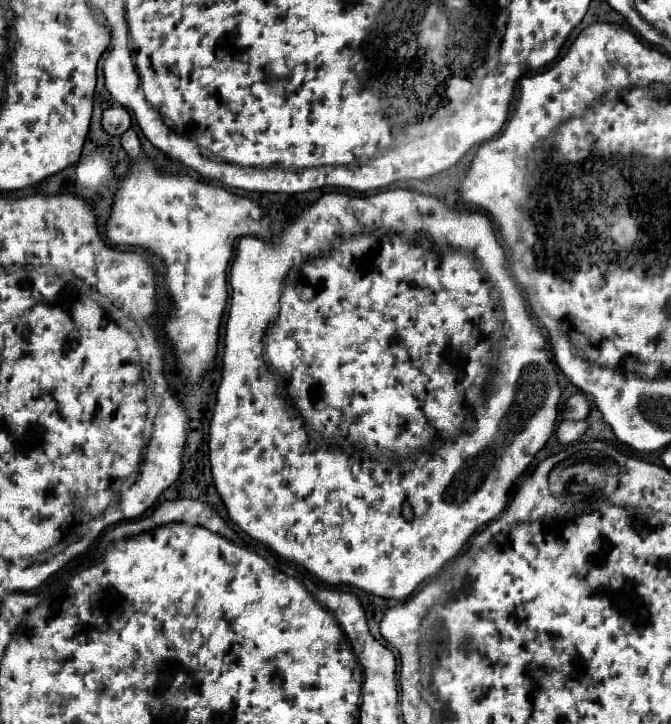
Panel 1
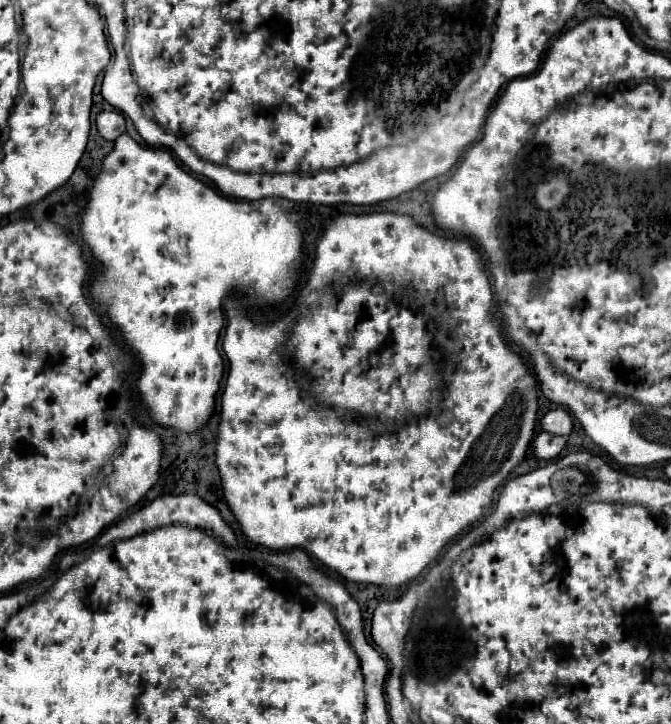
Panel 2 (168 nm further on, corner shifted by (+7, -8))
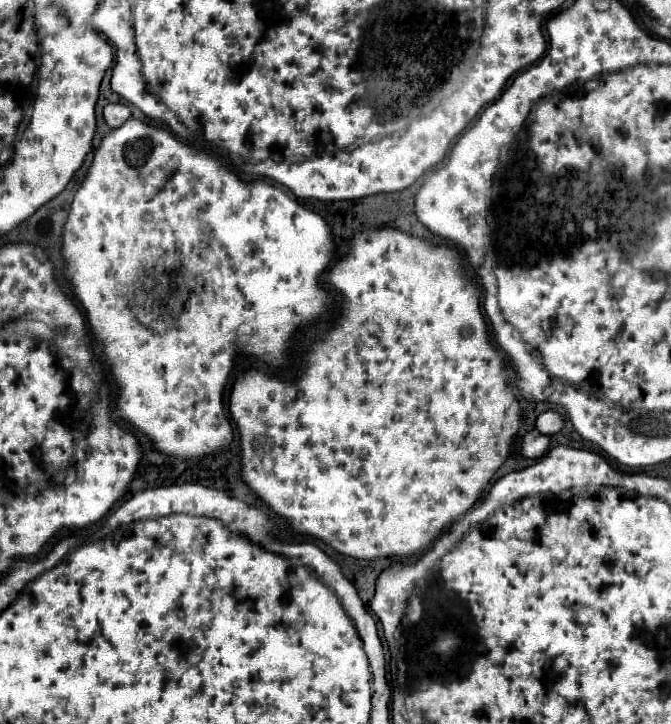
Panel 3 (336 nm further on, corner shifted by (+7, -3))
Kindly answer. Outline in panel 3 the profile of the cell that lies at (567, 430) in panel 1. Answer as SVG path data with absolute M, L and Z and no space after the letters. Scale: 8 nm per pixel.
M536 429L528 431L524 437L522 437L522 445L520 445L520 453L528 459L538 459L542 455L546 455L550 447L550 437L546 435L540 435Z

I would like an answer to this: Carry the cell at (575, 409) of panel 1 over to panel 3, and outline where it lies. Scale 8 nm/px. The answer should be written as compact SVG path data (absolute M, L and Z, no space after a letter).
M544 411L538 419L536 419L536 429L542 433L542 435L554 435L562 429L564 421L562 417L556 413L556 411Z

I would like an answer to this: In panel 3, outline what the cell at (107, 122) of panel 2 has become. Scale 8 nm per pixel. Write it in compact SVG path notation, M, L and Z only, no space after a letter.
M110 103L104 107L104 119L110 127L122 127L130 119L130 109L122 103Z

